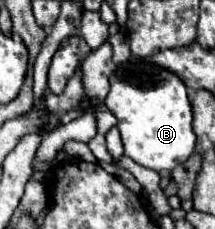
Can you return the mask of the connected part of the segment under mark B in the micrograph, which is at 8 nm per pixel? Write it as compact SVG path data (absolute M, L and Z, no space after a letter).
M123 62L109 80L111 90L105 98L105 106L119 120L117 128L121 132L125 156L145 168L165 174L195 152L191 102L185 84L173 72L157 68L149 62Z

